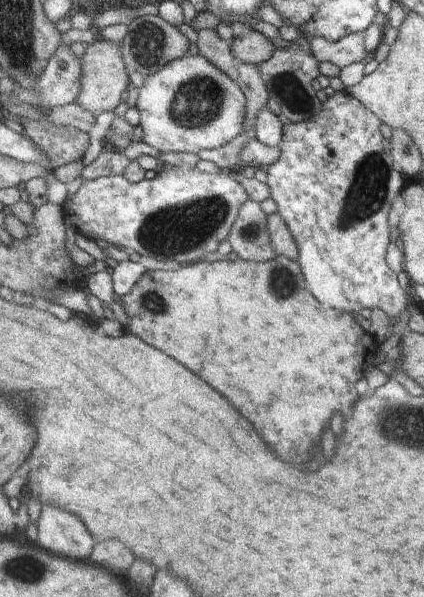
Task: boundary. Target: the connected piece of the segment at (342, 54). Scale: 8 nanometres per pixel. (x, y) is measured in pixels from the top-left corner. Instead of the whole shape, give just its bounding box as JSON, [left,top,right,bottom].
[303,33,369,69]

